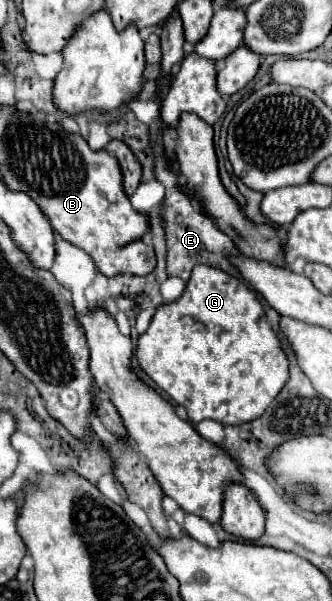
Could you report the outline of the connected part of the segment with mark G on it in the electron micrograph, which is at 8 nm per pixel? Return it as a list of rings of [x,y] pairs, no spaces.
[[[196,265],[186,289],[172,305],[162,305],[152,317],[150,327],[138,339],[138,367],[178,405],[188,409],[188,417],[198,423],[204,419],[222,425],[242,425],[264,413],[280,389],[288,381],[288,359],[280,349],[280,341],[264,319],[264,309],[256,293],[244,281],[220,273],[208,265]]]

